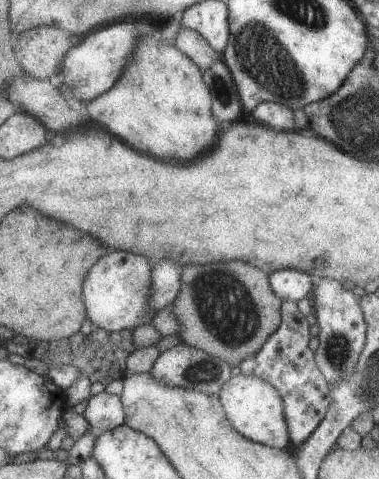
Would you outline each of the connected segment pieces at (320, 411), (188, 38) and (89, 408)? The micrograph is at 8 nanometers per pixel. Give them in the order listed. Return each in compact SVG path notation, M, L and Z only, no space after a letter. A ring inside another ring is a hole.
M292 301L281 304L281 323L278 330L262 345L262 348L249 359L244 359L239 367L242 375L252 375L266 380L279 392L285 406L284 414L289 430L292 448L302 446L324 420L331 403L329 384L315 361L314 351L309 347L310 325L306 317Z
M175 22L172 26L177 27L176 47L188 58L191 58L202 71L208 70L211 64L221 59L221 56L211 48L210 43L195 30L184 29Z
M106 390L88 399L83 416L96 435L125 424L125 410L121 398Z

